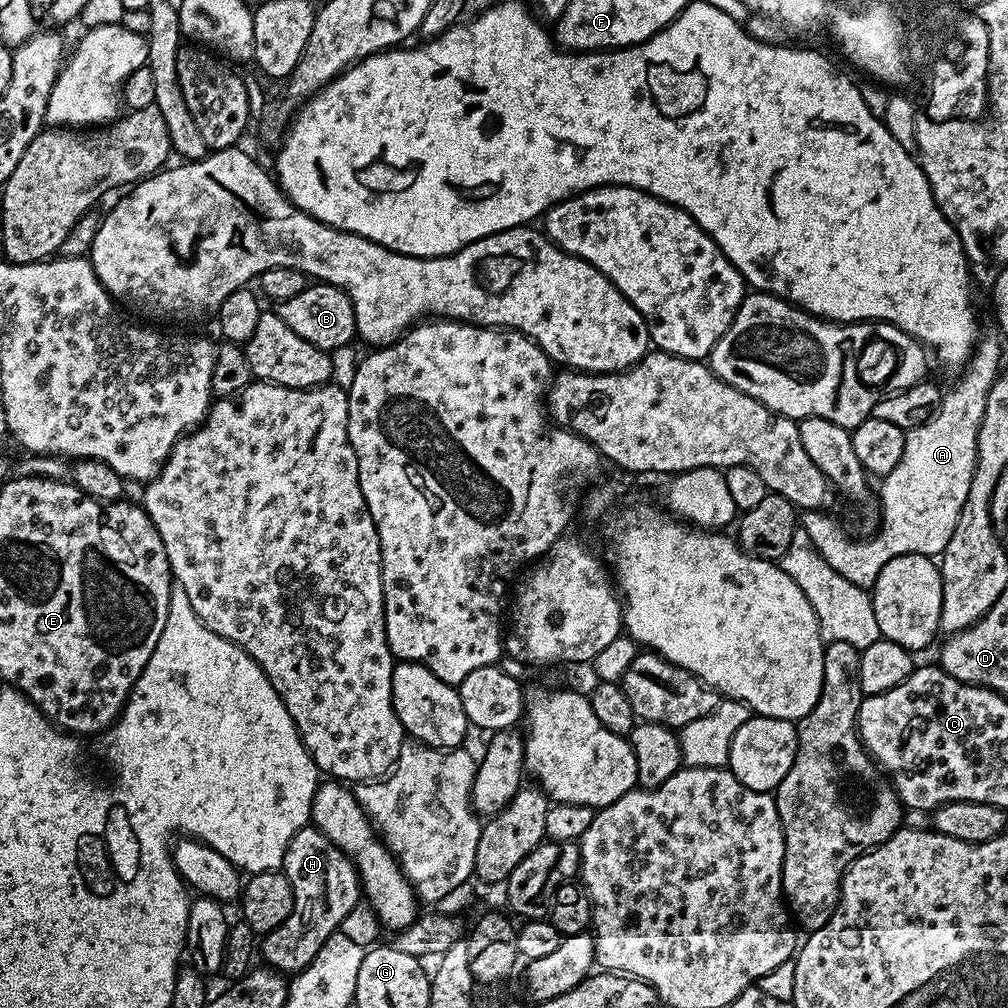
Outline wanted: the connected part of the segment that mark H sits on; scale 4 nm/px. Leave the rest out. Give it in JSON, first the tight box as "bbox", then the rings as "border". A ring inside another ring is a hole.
{"bbox":[258,826,362,974],"border":[[[315,826],[298,830],[298,834],[290,838],[282,871],[294,890],[294,910],[290,910],[290,918],[286,918],[282,926],[263,933],[258,956],[277,973],[295,974],[314,962],[318,950],[322,950],[322,942],[338,932],[342,918],[361,903],[362,885],[351,856],[334,846]]]}

